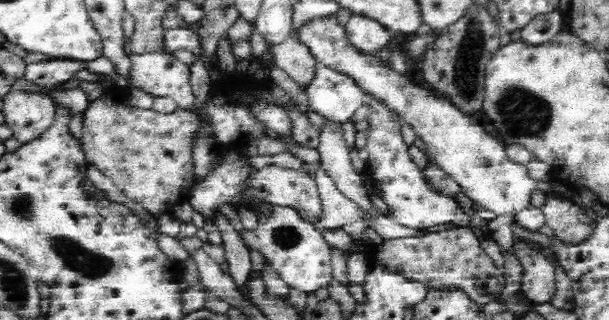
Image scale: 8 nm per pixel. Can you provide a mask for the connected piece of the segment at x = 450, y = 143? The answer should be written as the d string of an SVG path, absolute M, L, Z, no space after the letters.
M334 16L311 21L306 27L303 27L295 33L295 37L301 42L305 42L311 54L315 56L317 62L321 62L331 69L341 70L343 73L357 80L357 84L365 90L366 94L383 100L391 110L395 110L401 119L413 127L417 138L421 138L428 147L430 160L443 170L451 180L453 180L460 189L460 193L469 197L477 207L495 213L496 217L501 215L517 215L525 209L532 207L531 193L533 191L543 191L547 193L555 188L554 179L548 181L535 181L529 176L528 168L523 164L517 164L508 158L505 144L490 136L483 130L483 121L473 119L473 117L465 117L459 109L451 105L448 101L440 97L433 97L432 92L421 84L413 83L411 73L401 75L393 68L386 67L384 63L380 63L373 55L363 55L356 51L355 48L348 45L347 36L344 32L344 26L337 21Z

